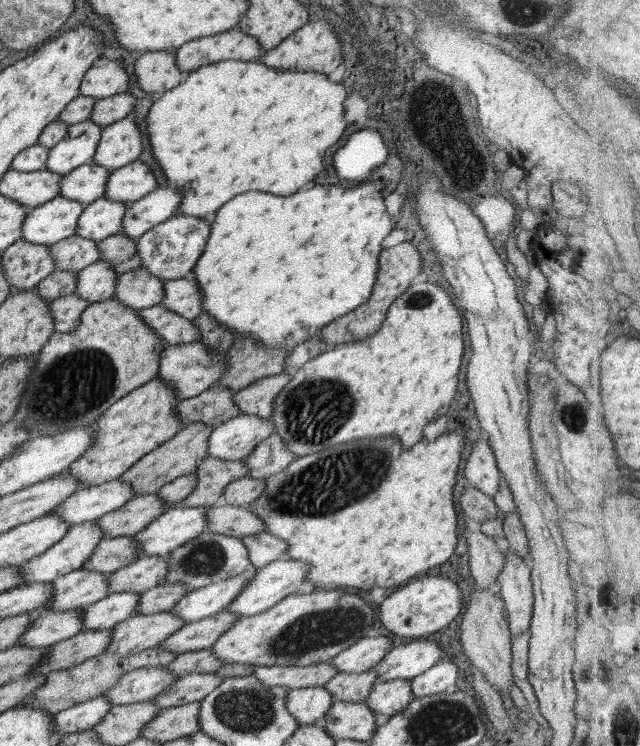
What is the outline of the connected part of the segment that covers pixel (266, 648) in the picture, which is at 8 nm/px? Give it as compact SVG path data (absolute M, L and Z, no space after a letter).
M341 589L315 590L312 594L288 595L278 604L254 616L238 619L211 646L212 652L225 664L253 664L254 666L308 666L327 662L339 652L350 648L374 622L374 610L361 597L346 594Z

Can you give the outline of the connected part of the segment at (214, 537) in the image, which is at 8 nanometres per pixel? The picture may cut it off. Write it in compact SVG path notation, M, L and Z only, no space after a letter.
M203 532L195 539L189 540L186 544L176 547L165 555L168 563L168 572L164 580L159 584L183 584L190 591L206 587L220 580L228 580L233 576L238 576L250 567L250 559L245 544L239 538L214 534L213 532Z

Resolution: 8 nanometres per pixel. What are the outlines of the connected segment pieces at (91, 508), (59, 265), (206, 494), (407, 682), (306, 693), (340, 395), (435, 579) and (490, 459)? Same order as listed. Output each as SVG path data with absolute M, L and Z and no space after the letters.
M120 476L98 486L75 490L50 513L63 518L70 526L82 524L120 508L135 496L129 482L123 482Z
M76 234L49 246L55 270L80 272L83 268L99 260L96 240L88 240Z
M208 456L195 470L196 486L193 486L192 492L179 506L209 507L220 503L223 488L235 480L246 477L248 471L248 467L242 460L222 460Z
M411 679L378 680L365 702L375 714L390 718L403 711L414 699Z
M309 686L288 690L286 708L300 726L310 724L324 718L334 703L331 693L322 686Z
M428 281L410 285L404 294L392 302L381 328L374 335L356 343L332 345L292 374L293 379L274 397L273 411L269 418L273 422L274 432L284 440L284 445L296 458L322 452L336 444L358 438L394 436L402 440L404 448L418 444L425 426L442 416L444 410L448 410L458 390L458 374L462 372L464 364L462 318L460 310L442 287Z
M421 575L388 591L383 603L378 608L380 624L400 636L400 638L422 639L432 637L434 632L448 626L462 610L462 591L458 585L442 576Z
M480 437L474 442L462 472L472 485L492 497L498 488L502 474L497 467L492 447L485 439Z

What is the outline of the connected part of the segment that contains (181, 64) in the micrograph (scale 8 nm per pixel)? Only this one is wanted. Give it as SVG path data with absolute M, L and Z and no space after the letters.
M238 28L191 40L173 51L176 66L185 75L207 64L223 60L258 60L262 54L259 42Z

